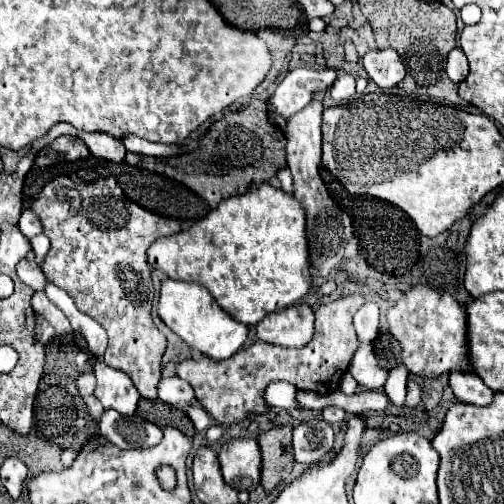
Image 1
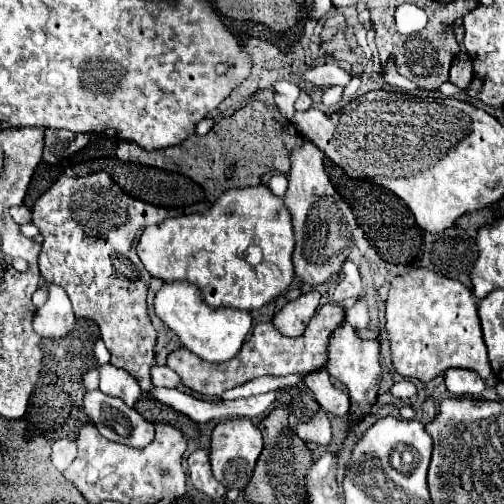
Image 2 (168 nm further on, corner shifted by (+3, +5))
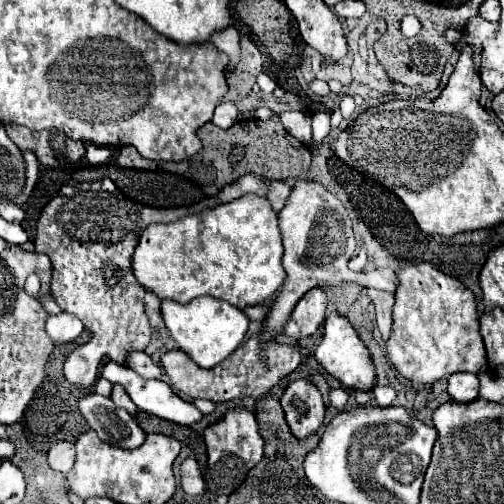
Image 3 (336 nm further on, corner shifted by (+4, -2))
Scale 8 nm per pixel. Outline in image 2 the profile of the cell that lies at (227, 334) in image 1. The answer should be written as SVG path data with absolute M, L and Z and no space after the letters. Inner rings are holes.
M171 281L171 283L165 283L157 295L155 295L155 313L157 317L181 339L181 343L191 351L195 353L197 357L201 357L203 361L209 361L209 363L223 363L223 361L229 361L237 355L237 351L241 349L247 333L251 331L251 315L247 311L237 311L237 309L211 309L203 297L201 297L201 291L187 283L187 281Z

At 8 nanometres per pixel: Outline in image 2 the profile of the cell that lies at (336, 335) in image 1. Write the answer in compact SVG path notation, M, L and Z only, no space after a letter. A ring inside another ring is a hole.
M325 303L311 323L307 325L305 333L297 339L281 337L279 331L271 323L257 323L251 337L243 343L241 351L225 363L203 363L199 357L195 357L189 349L177 349L167 357L167 365L181 377L183 385L203 397L215 399L221 397L225 391L247 383L253 377L261 375L281 375L281 371L291 371L299 375L309 375L325 367L327 363L327 347L333 331L343 323L345 319L345 307L339 303Z

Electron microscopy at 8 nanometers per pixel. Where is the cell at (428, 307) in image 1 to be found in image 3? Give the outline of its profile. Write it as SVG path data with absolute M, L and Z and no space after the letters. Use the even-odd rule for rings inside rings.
M430 262L410 264L398 270L398 290L396 290L396 304L392 308L392 336L386 342L388 356L396 370L416 384L432 384L440 378L448 378L454 372L482 372L488 364L486 350L480 336L480 322L478 322L478 308L474 294L456 278L440 272Z

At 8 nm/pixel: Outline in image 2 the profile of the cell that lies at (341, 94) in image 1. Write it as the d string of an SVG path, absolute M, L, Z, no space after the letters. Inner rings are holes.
M333 85L333 87L325 89L325 91L323 91L323 105L325 105L325 107L335 105L335 103L341 99L341 95L343 95L343 85Z

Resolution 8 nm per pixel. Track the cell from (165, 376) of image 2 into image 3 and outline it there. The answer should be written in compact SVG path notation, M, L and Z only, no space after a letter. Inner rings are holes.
M130 352L126 356L126 366L136 370L144 378L160 378L162 368L146 352Z

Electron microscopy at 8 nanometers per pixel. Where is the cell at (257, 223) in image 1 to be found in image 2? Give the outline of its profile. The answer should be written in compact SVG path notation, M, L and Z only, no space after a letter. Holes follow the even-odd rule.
M257 185L229 189L207 211L149 225L139 237L137 255L153 277L159 277L163 281L189 281L197 285L203 293L203 299L211 307L255 311L277 299L293 283L293 247L295 237L291 213L285 207L283 197L275 197L267 185Z

